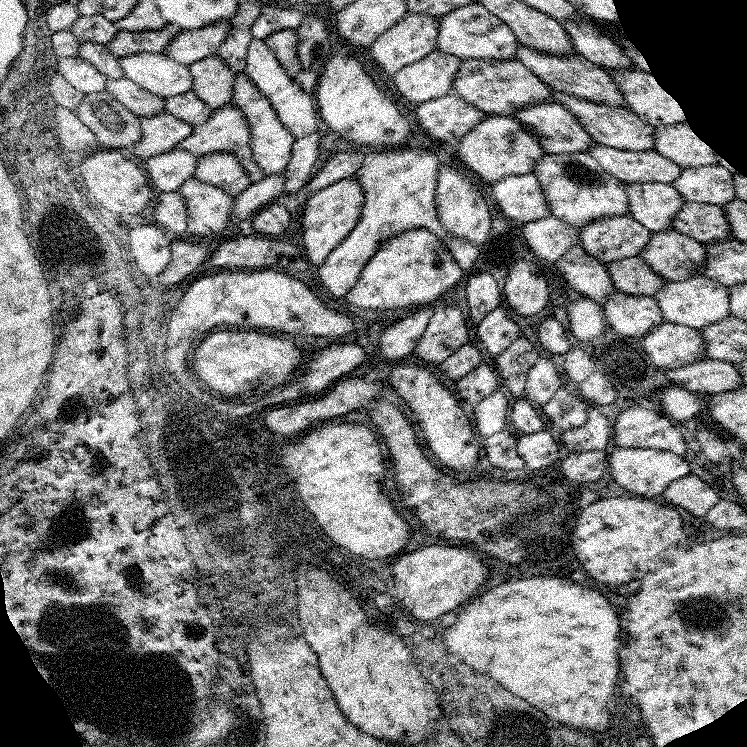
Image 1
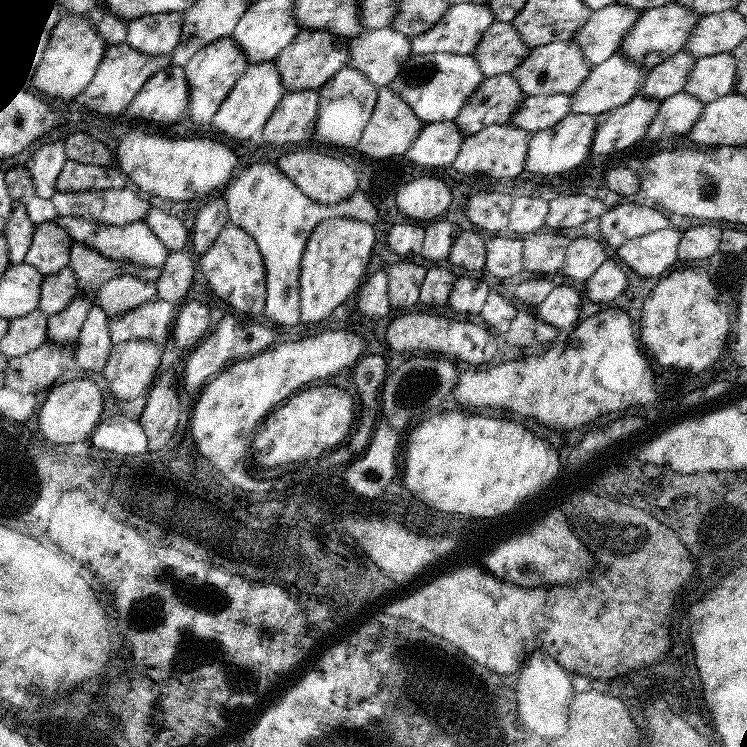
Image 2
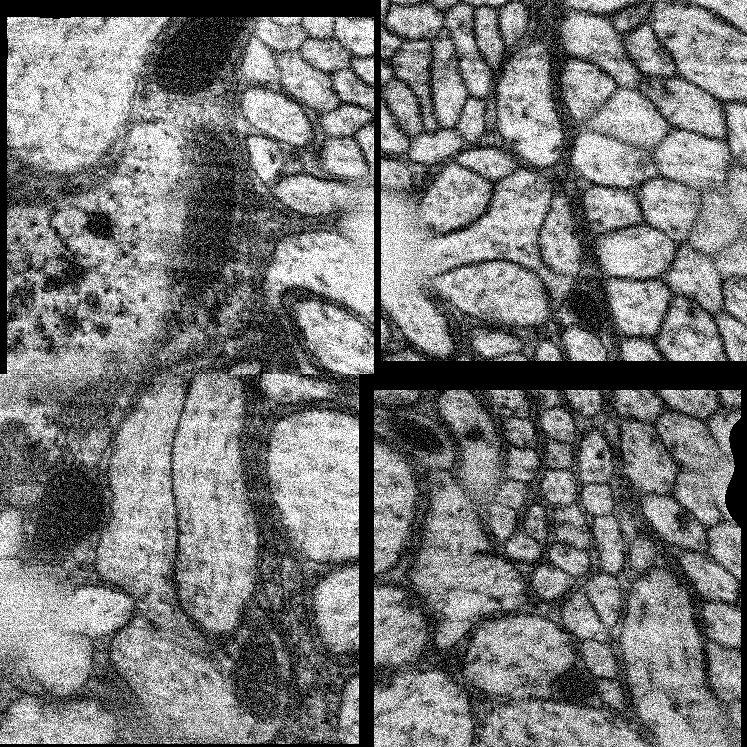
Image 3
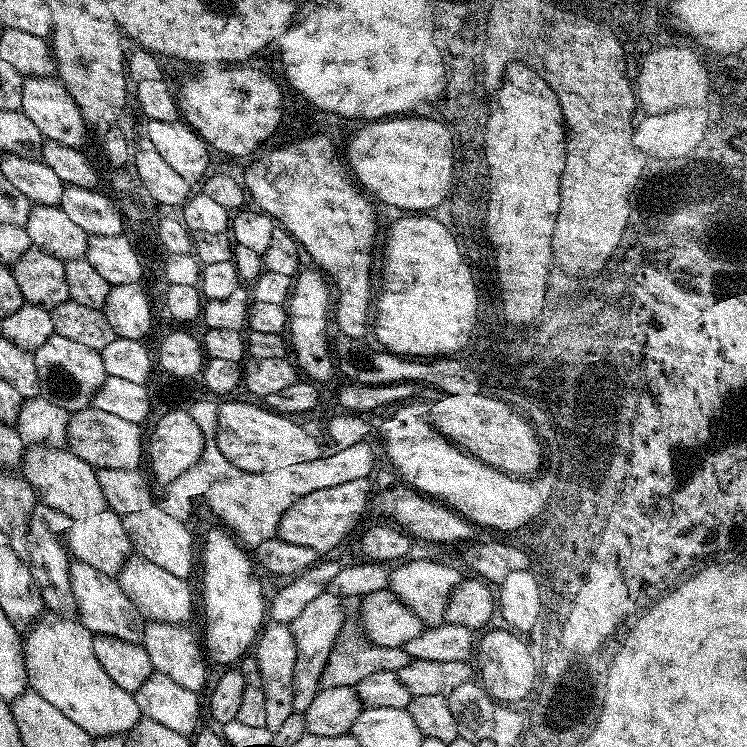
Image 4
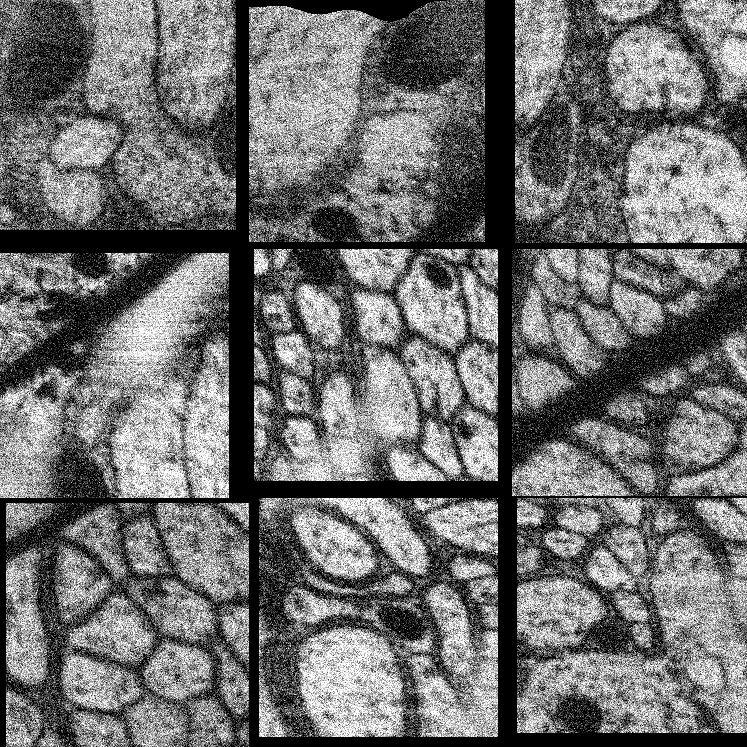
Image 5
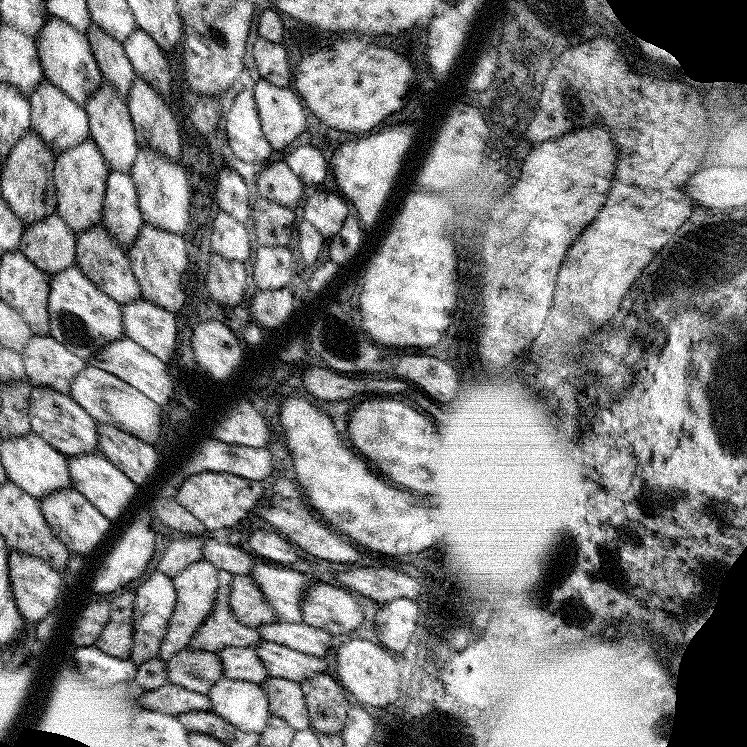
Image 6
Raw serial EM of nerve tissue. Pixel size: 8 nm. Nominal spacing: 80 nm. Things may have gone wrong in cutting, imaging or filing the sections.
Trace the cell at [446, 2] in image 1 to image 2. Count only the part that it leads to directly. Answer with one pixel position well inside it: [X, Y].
[216, 14]

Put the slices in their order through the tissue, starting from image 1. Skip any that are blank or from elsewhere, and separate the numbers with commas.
1, 4, 6, 2, 5, 3

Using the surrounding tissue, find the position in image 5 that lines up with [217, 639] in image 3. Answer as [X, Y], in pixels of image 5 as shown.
[525, 115]

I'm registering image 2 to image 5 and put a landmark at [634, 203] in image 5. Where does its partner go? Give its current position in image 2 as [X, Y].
[683, 454]

